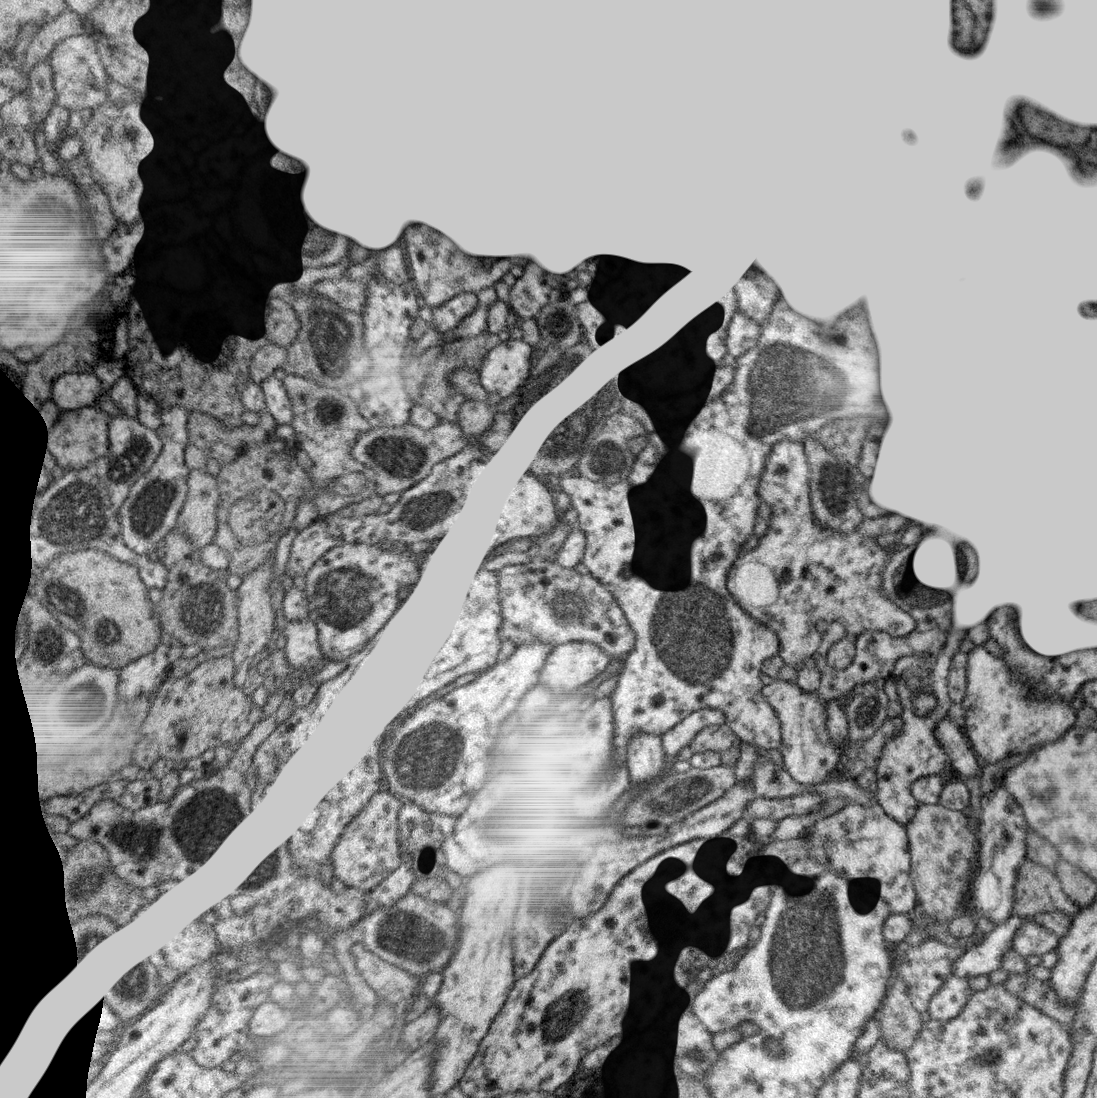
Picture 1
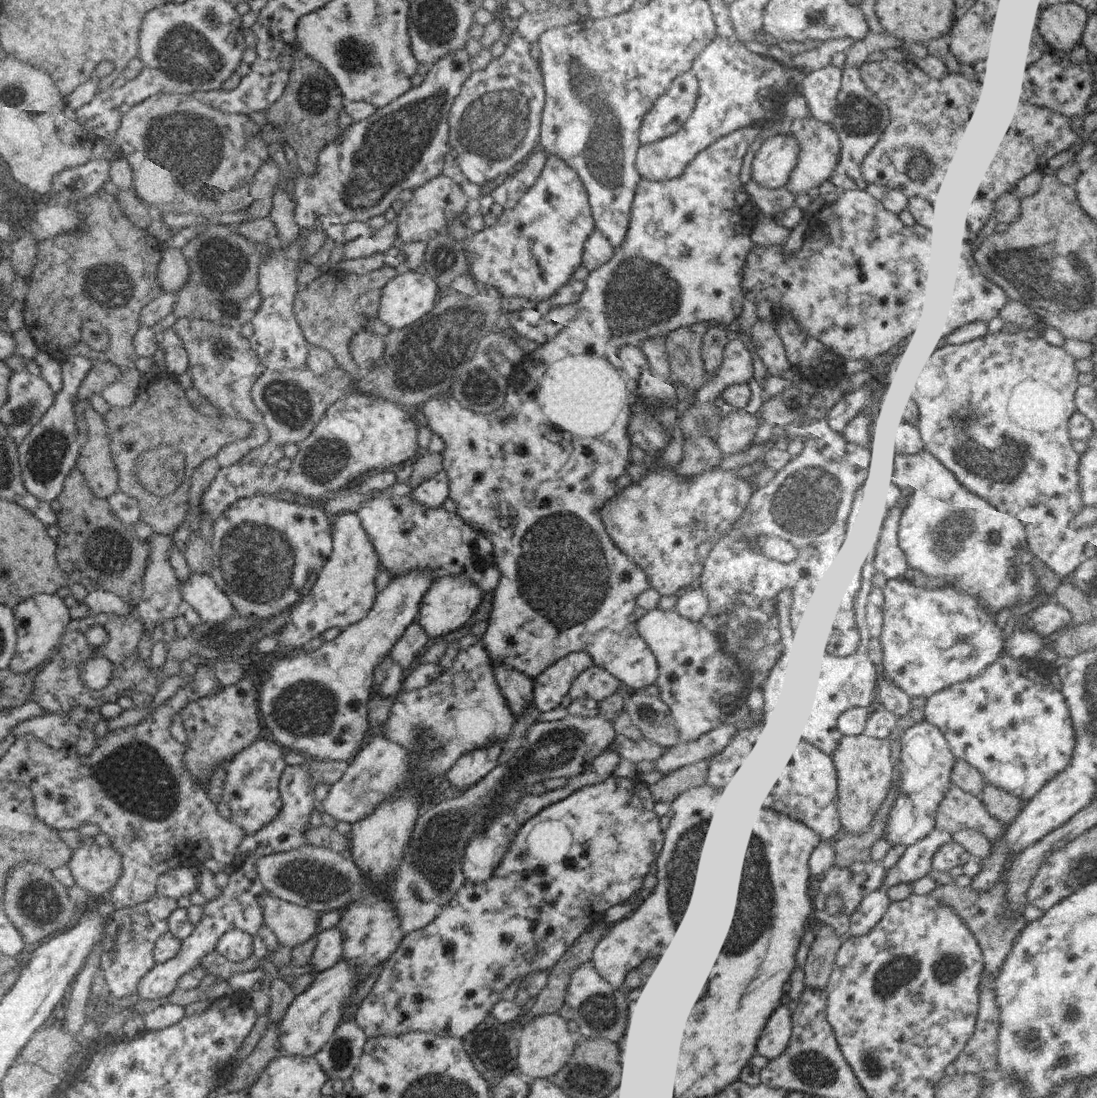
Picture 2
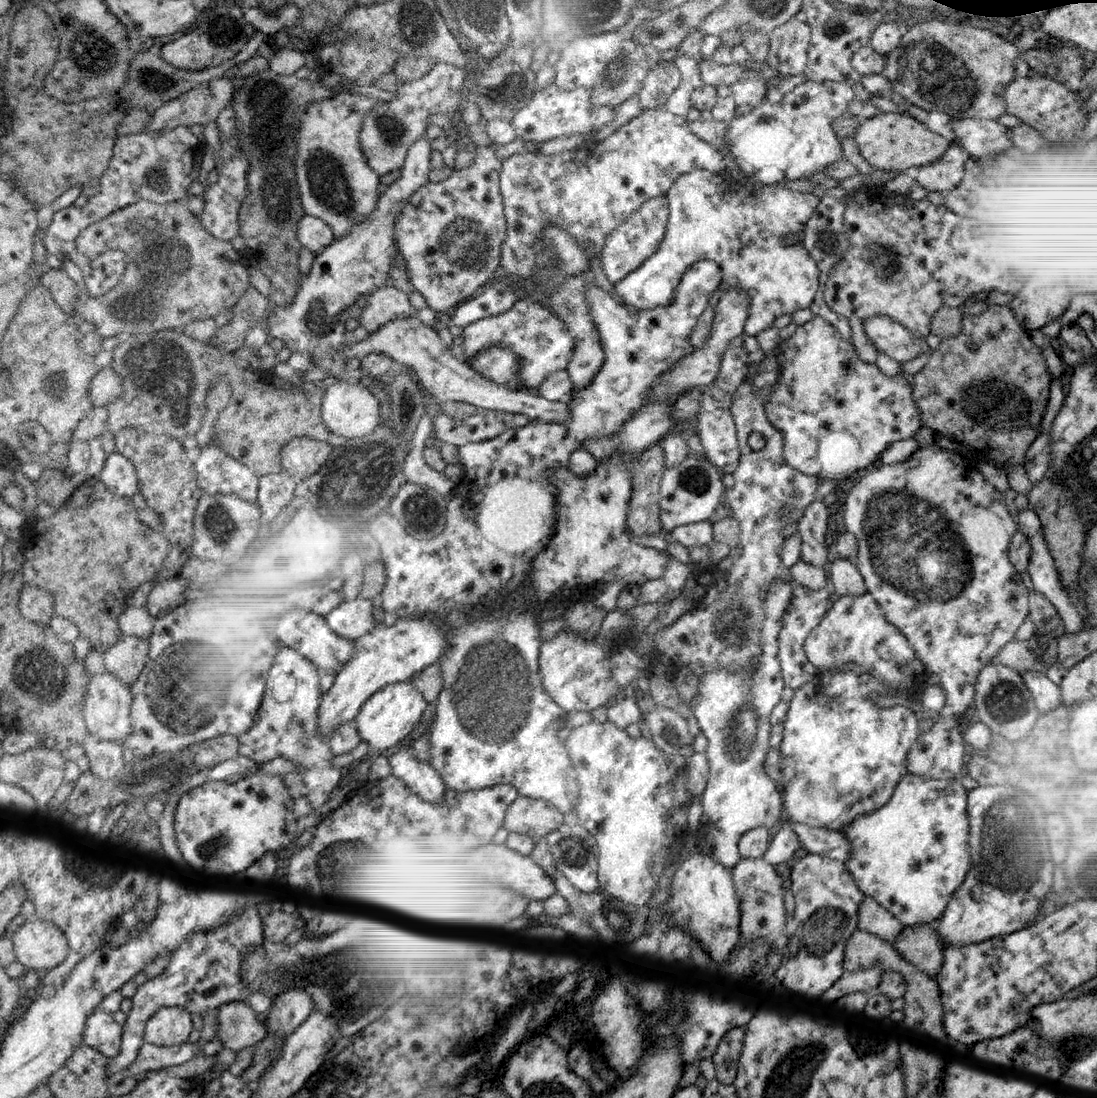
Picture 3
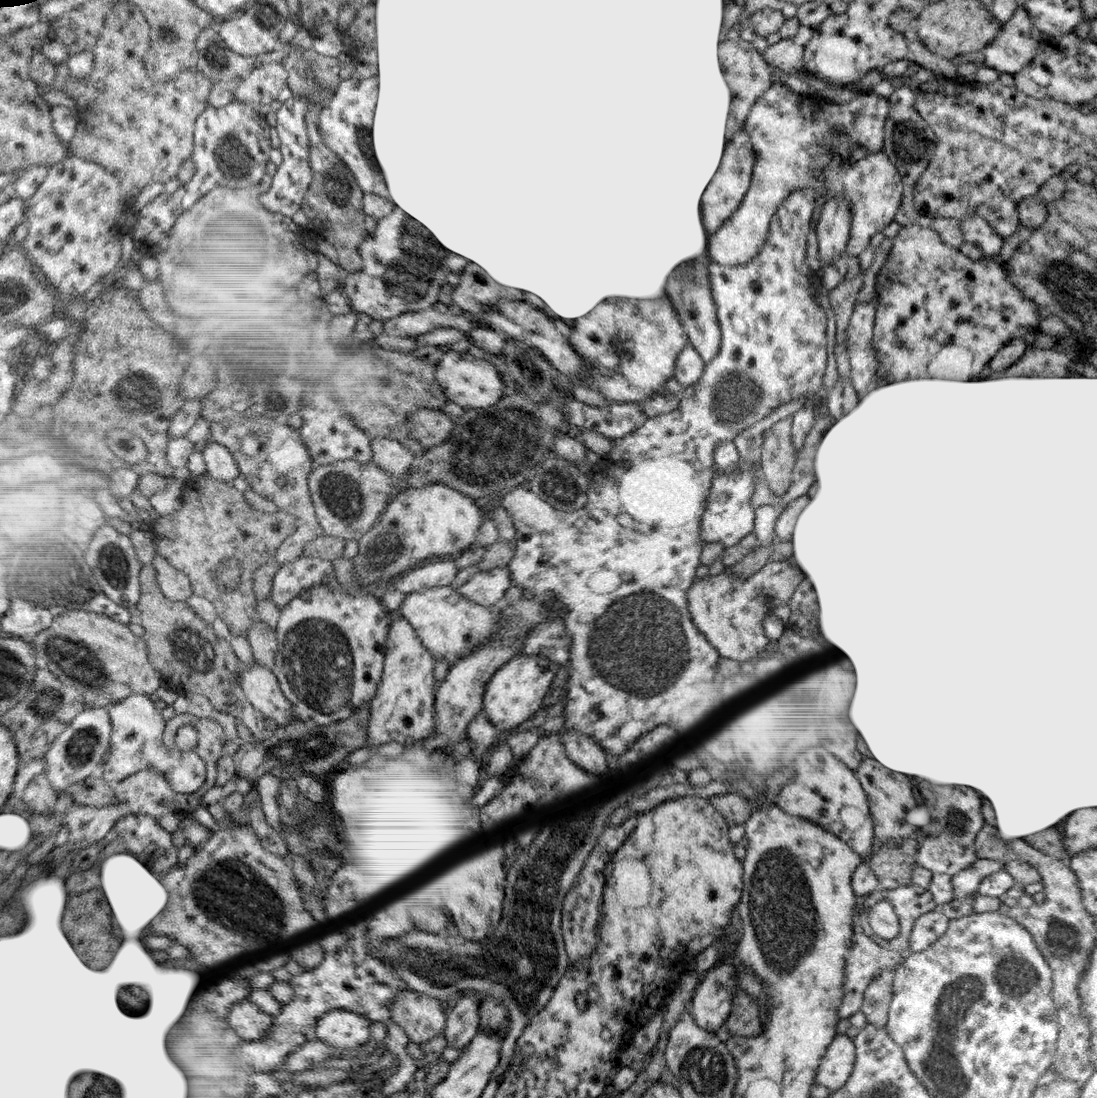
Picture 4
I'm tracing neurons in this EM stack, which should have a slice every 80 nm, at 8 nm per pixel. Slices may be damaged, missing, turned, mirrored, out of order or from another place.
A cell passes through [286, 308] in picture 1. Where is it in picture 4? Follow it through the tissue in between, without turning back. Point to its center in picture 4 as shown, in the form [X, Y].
[199, 381]

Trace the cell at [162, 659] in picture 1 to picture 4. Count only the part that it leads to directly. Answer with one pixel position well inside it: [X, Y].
[139, 730]

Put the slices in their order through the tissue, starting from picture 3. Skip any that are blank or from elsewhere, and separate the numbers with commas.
3, 4, 2, 1

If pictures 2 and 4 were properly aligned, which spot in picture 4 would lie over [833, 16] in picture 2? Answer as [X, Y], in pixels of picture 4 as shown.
[879, 46]

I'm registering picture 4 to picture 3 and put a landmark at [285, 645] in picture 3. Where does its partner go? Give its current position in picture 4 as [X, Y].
[399, 621]

